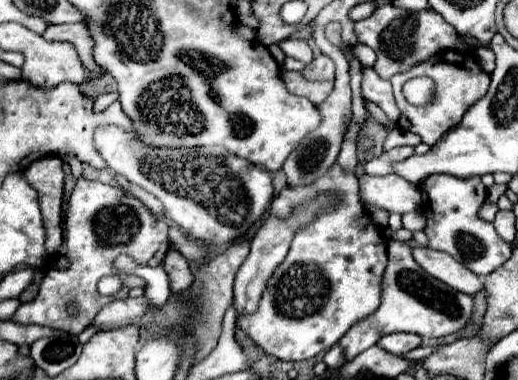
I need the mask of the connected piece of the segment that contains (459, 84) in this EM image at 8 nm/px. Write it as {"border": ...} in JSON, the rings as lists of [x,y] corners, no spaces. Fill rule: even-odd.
{"border":[[[444,52],[440,56],[434,56],[414,68],[410,68],[408,72],[400,72],[396,76],[392,76],[392,84],[394,84],[394,96],[396,96],[396,104],[402,110],[400,122],[398,126],[406,132],[418,134],[422,138],[424,144],[434,146],[442,134],[446,134],[450,128],[454,128],[464,112],[474,104],[474,100],[480,100],[486,92],[488,92],[488,84],[490,84],[490,76],[476,64],[474,56],[464,54],[464,52]],[[414,76],[428,76],[434,80],[434,98],[432,102],[424,104],[424,106],[412,106],[406,102],[406,98],[402,96],[402,84]]]}

